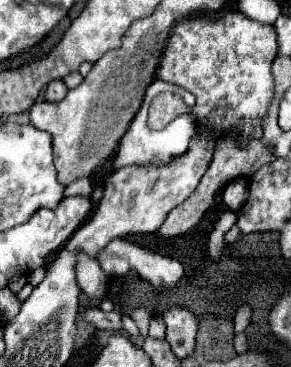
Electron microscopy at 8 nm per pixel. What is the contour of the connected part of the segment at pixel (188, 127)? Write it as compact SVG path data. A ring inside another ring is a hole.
M153 80L145 92L145 98L143 98L143 104L139 108L139 112L135 114L133 122L129 124L127 132L121 136L119 140L119 146L117 146L117 152L115 152L115 166L113 170L117 172L119 168L125 168L125 166L147 166L147 168L163 168L163 164L171 162L175 156L183 156L189 148L189 140L191 136L195 134L195 122L193 122L193 116L191 114L181 114L177 116L173 122L169 122L163 130L159 132L151 132L147 128L147 110L149 110L149 104L151 100L161 94L161 92L177 92L183 102L191 108L195 104L195 96L187 90L183 90L181 86L173 86L173 84L167 84L167 82L161 82L161 80Z

